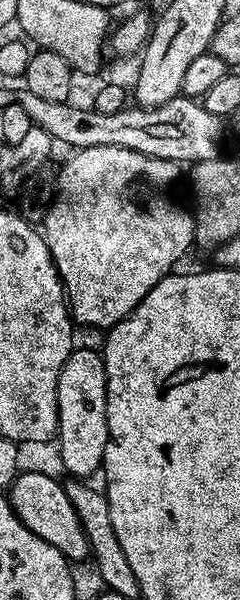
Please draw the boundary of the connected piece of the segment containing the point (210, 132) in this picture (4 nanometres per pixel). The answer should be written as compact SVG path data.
M26 91L20 93L19 103L27 114L31 114L36 127L47 130L58 145L70 144L73 150L91 146L119 146L155 158L176 160L185 166L215 160L222 155L222 117L211 114L200 99L192 96L182 94L154 108L127 106L115 114L99 114L94 108L75 109L68 102L47 102Z

